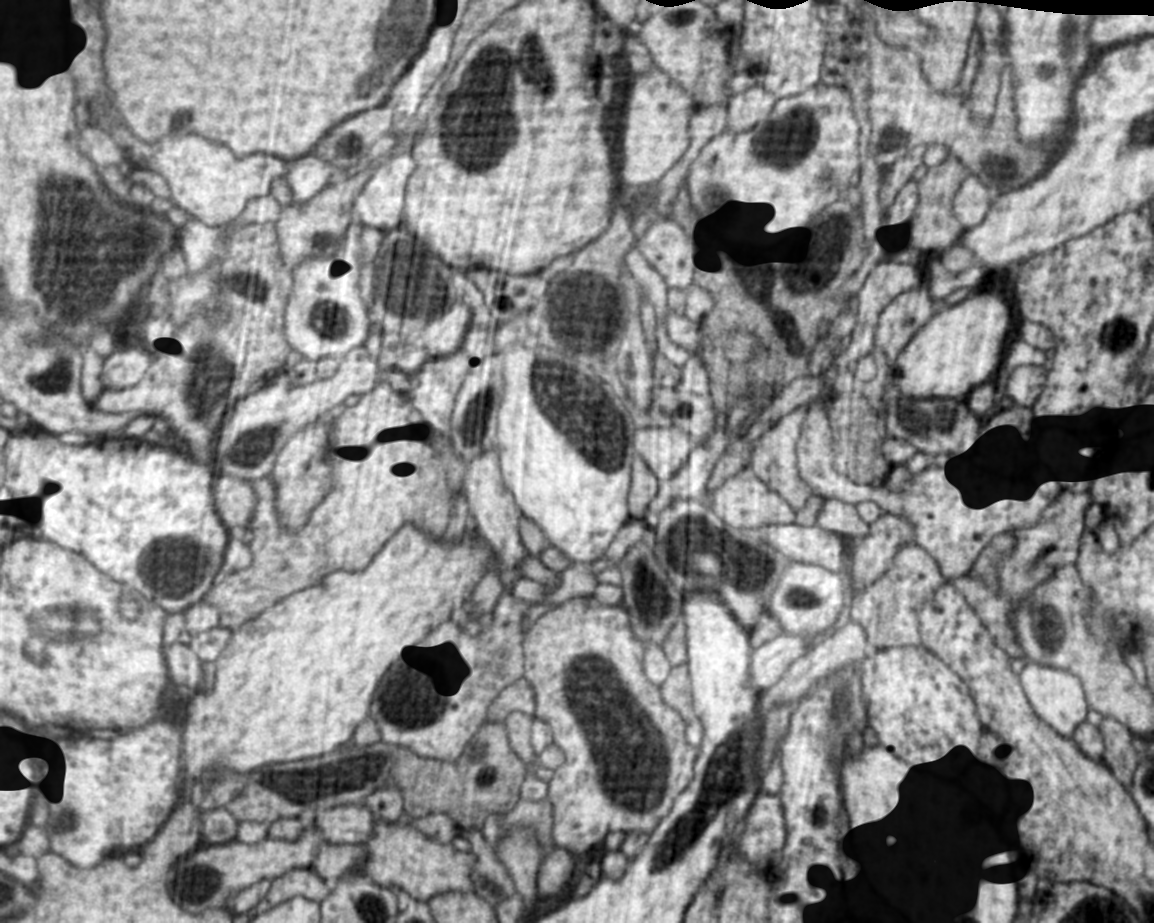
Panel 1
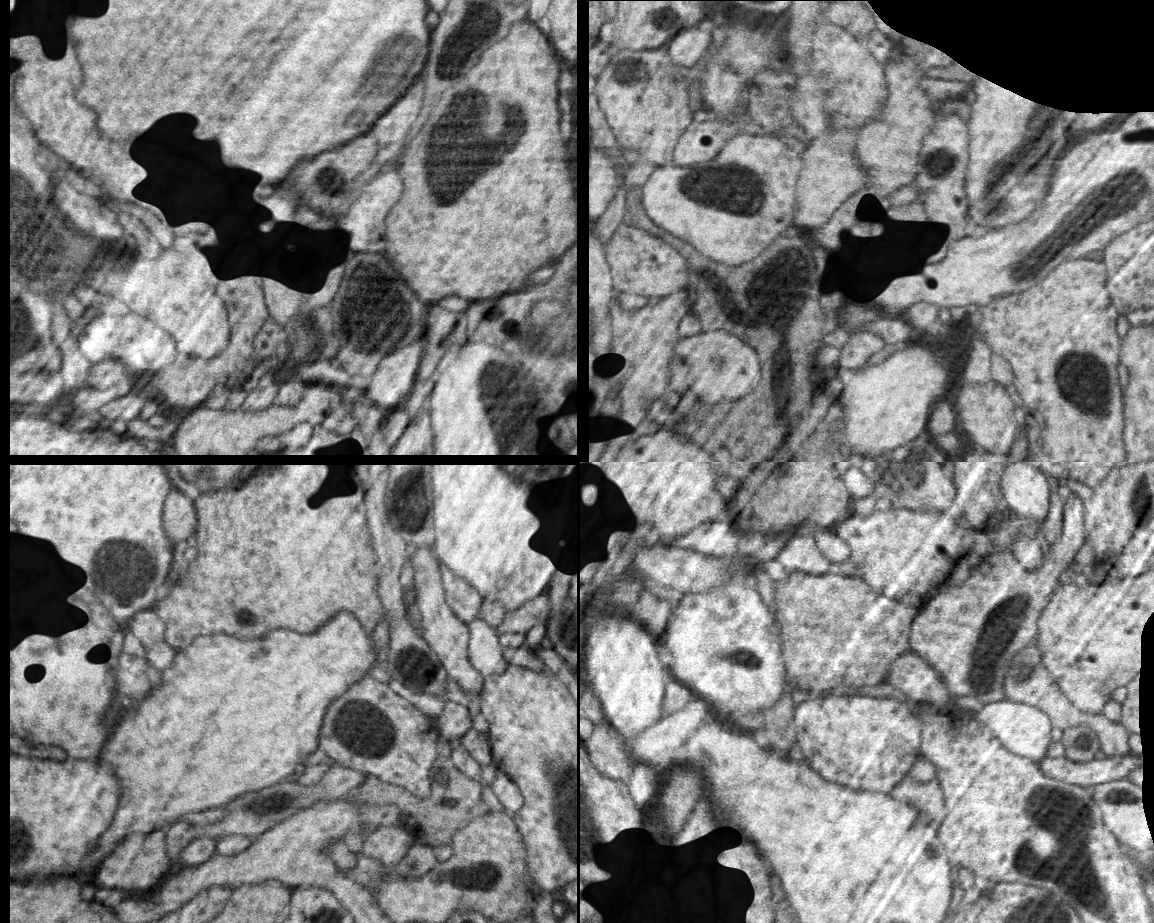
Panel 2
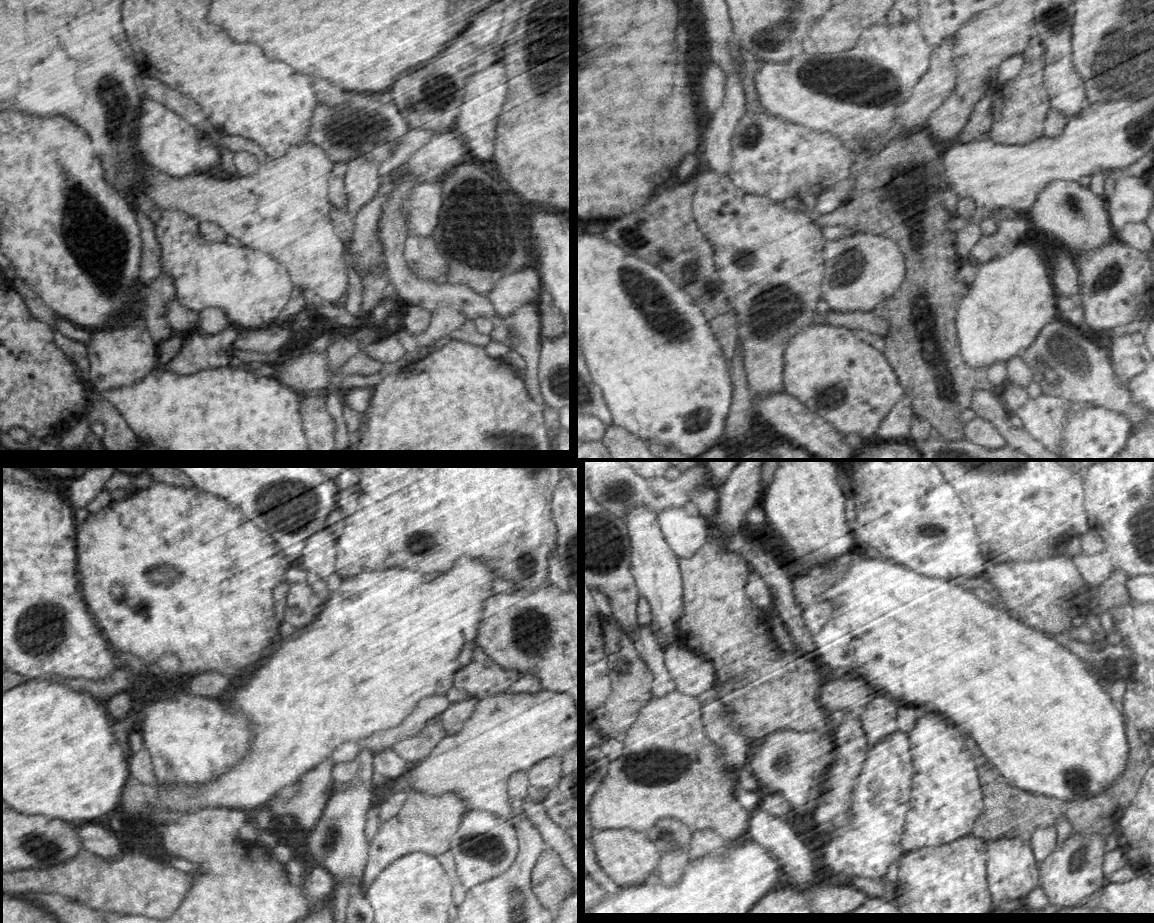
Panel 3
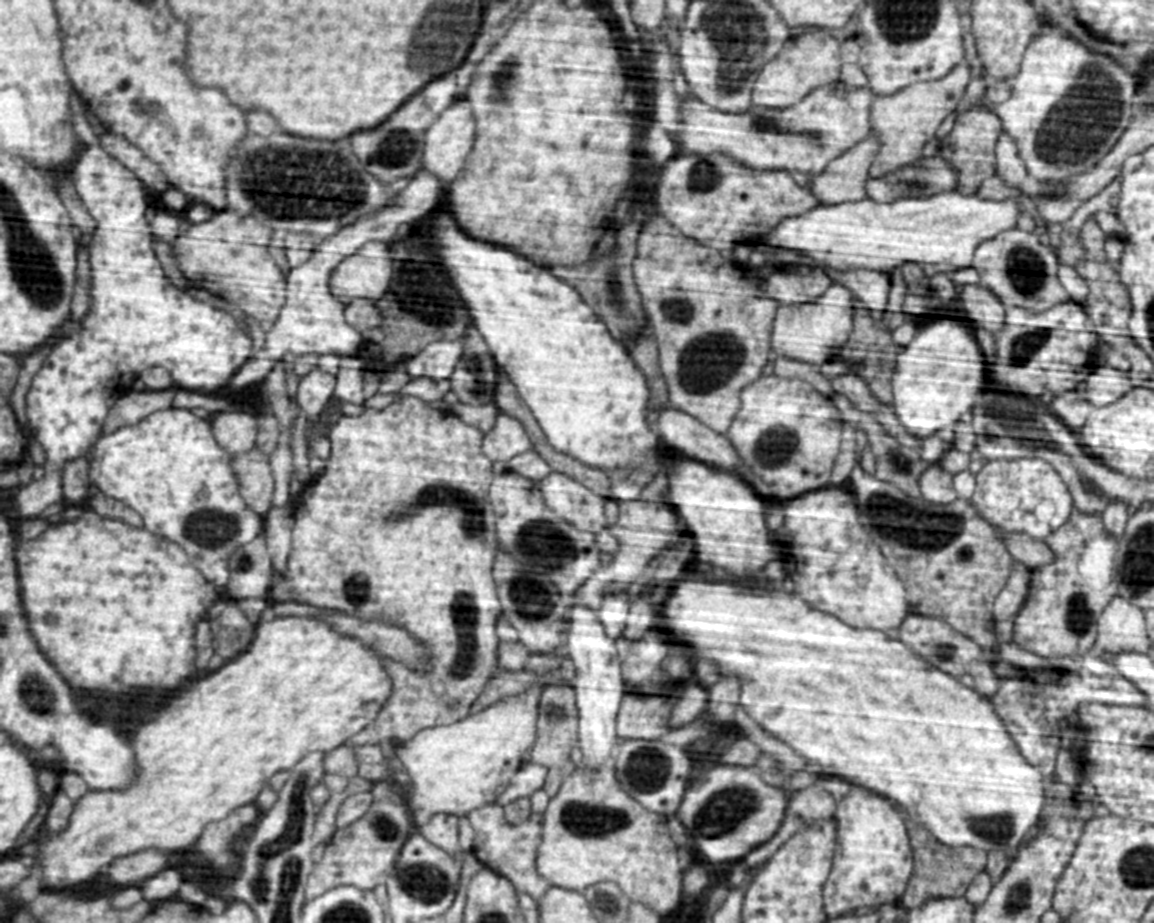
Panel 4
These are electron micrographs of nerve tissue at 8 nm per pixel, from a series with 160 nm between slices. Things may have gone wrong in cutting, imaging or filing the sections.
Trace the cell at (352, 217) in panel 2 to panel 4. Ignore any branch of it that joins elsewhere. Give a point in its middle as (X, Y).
(449, 141)

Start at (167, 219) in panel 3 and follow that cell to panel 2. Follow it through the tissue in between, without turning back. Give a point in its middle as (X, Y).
(134, 340)

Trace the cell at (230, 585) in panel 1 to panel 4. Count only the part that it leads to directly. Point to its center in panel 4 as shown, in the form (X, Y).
(433, 572)

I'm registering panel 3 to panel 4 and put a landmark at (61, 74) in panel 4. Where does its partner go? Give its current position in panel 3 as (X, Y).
(109, 29)

